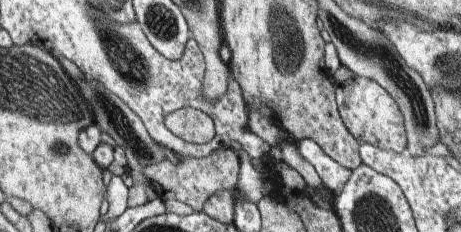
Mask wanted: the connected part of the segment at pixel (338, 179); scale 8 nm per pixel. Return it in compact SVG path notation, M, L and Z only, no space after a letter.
M305 138L295 144L301 157L317 171L323 186L331 192L332 197L338 196L343 185L349 181L352 170L331 159L312 139Z

